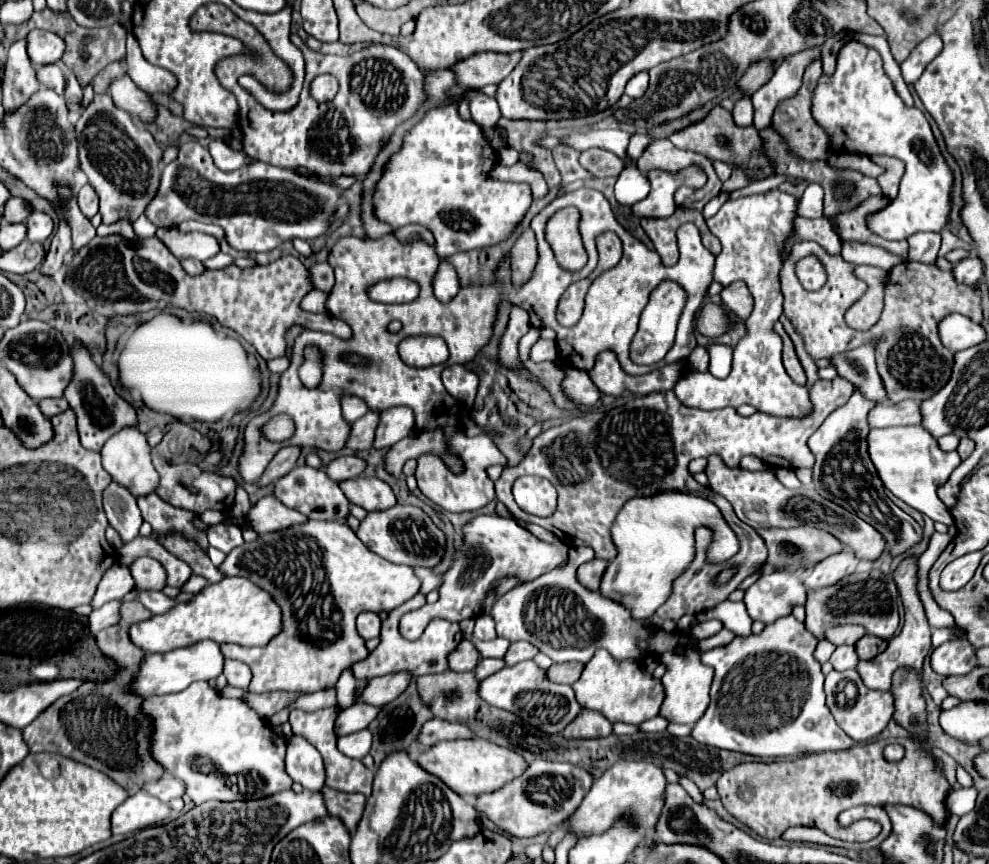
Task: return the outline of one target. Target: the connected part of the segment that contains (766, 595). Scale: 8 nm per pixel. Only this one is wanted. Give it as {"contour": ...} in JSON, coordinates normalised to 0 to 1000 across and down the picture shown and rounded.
{"contour":[[[781,661],[754,682],[752,698],[762,719],[777,723],[799,712],[805,700],[813,700],[815,679],[811,670],[799,661]]]}

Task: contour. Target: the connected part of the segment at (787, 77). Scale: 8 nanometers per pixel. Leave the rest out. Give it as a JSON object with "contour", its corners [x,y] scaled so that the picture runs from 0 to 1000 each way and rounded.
{"contour":[[[813,59],[813,64],[801,64],[801,68],[795,68],[785,80],[781,91],[760,110],[764,149],[770,152],[772,147],[777,147],[785,122],[807,108],[807,103],[811,101],[811,87],[817,75],[817,68],[825,68],[825,59]]]}

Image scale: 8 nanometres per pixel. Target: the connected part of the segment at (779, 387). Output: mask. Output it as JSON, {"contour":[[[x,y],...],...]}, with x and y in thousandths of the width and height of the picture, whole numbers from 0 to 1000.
{"contour":[[[772,223],[772,226],[760,226],[760,228],[748,228],[744,233],[734,233],[728,244],[716,253],[716,265],[728,277],[730,281],[730,293],[724,297],[720,323],[726,325],[728,330],[734,332],[743,325],[752,325],[762,344],[762,362],[756,367],[754,376],[754,388],[746,395],[742,402],[742,422],[740,429],[734,439],[724,439],[718,432],[694,432],[692,439],[686,439],[681,446],[684,459],[698,471],[708,471],[708,473],[730,473],[730,471],[748,471],[748,469],[760,469],[764,476],[783,480],[783,483],[815,483],[821,478],[821,464],[817,459],[817,450],[805,446],[789,416],[791,406],[791,392],[783,383],[783,372],[791,365],[791,337],[789,337],[789,311],[791,311],[791,295],[789,291],[793,288],[793,281],[797,274],[801,274],[803,256],[807,251],[807,228],[797,226],[797,223]]]}

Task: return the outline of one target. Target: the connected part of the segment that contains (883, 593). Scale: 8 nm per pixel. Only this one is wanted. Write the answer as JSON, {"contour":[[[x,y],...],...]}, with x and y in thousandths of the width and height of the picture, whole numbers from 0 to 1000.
{"contour":[[[880,659],[878,663],[861,663],[857,666],[857,670],[851,670],[841,679],[829,684],[817,684],[815,728],[827,742],[833,740],[833,733],[839,726],[855,721],[872,723],[876,726],[876,733],[900,742],[904,730],[908,728],[908,682],[904,670],[888,659]]]}

